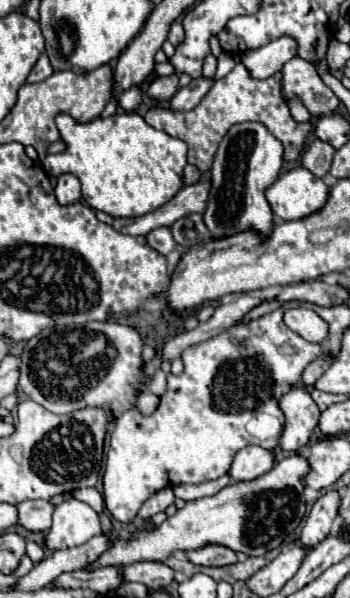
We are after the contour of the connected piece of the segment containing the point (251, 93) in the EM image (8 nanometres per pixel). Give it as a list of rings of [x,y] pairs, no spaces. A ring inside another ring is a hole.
[[[237,65],[229,75],[213,83],[209,93],[203,97],[203,101],[195,109],[183,111],[183,113],[171,113],[165,107],[153,107],[145,115],[145,121],[151,127],[165,131],[171,137],[185,141],[189,145],[187,161],[195,165],[201,173],[211,169],[213,155],[217,153],[221,139],[235,123],[241,123],[241,121],[261,121],[277,139],[281,139],[285,147],[285,161],[293,161],[303,149],[303,143],[311,131],[311,123],[293,121],[289,107],[285,107],[285,101],[279,95],[279,83],[281,83],[281,73],[273,75],[273,79],[259,81],[259,79],[249,79],[249,73],[245,71],[245,67]]]

